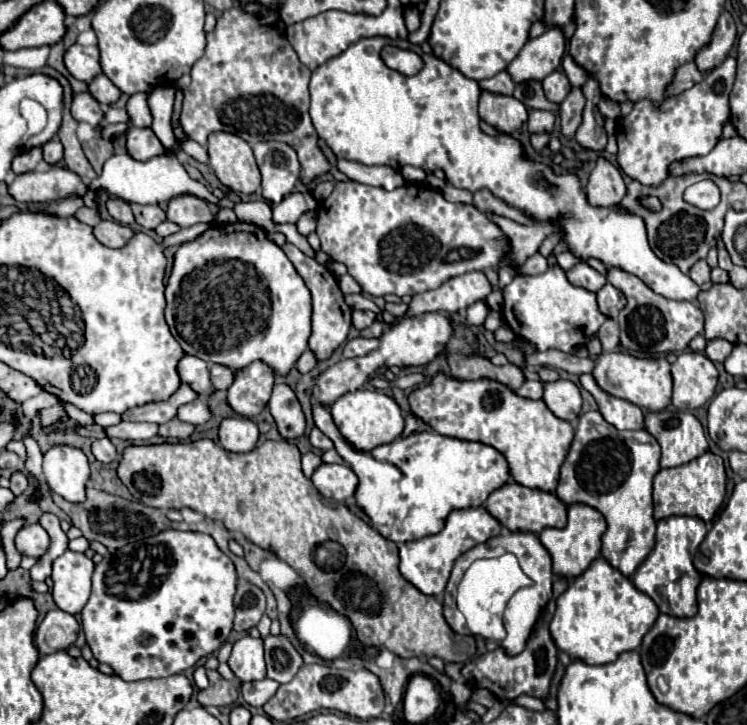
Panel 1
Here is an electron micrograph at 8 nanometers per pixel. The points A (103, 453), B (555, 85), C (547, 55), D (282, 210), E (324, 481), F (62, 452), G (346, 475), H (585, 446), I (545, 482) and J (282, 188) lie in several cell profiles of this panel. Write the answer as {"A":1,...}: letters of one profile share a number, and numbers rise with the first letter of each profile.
{"A":1,"B":2,"C":3,"D":4,"E":5,"F":6,"G":5,"H":7,"I":8,"J":9}

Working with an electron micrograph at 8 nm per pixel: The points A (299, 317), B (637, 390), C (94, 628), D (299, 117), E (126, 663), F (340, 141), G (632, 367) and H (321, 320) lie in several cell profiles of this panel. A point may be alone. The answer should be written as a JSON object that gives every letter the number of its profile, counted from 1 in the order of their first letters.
{"A":1,"B":2,"C":3,"D":4,"E":3,"F":5,"G":2,"H":6}

